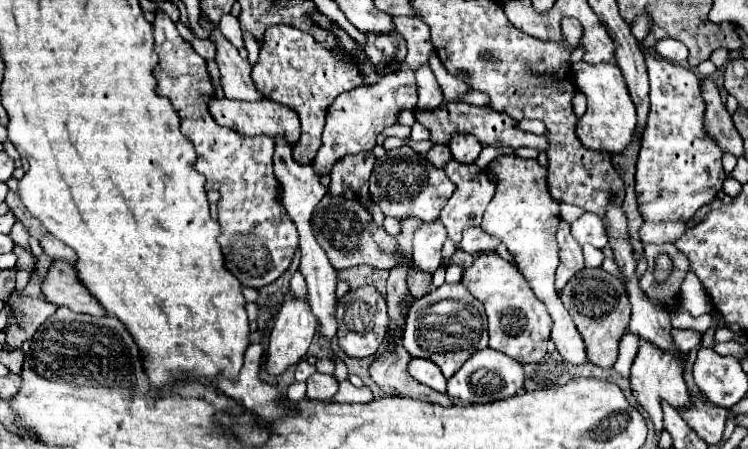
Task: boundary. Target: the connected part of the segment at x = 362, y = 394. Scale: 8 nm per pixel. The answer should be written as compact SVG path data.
M349 381L339 383L339 391L333 395L335 403L369 403L373 393L369 387L353 387Z

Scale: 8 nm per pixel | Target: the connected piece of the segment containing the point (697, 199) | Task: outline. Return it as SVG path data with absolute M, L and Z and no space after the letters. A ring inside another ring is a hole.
M645 51L649 69L649 97L651 109L643 131L641 151L635 173L637 207L643 221L689 221L697 209L711 203L727 173L721 165L721 147L705 131L705 101L701 97L701 83L695 71L655 57Z

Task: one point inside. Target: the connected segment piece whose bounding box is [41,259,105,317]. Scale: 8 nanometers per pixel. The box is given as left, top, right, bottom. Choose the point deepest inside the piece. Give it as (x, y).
(60, 285)

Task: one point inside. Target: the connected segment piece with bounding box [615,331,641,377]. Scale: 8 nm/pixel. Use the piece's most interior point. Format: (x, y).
(629, 343)

